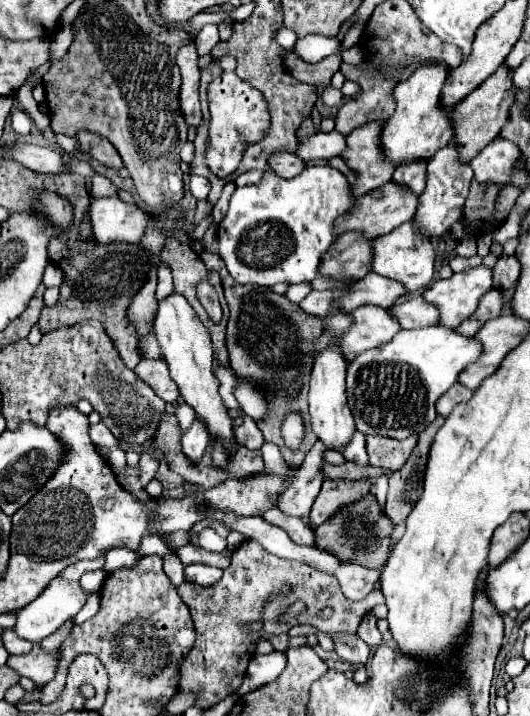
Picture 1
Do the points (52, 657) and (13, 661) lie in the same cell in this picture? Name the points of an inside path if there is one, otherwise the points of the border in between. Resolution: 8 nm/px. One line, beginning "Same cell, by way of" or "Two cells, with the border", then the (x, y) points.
Same cell, by way of (32, 664)

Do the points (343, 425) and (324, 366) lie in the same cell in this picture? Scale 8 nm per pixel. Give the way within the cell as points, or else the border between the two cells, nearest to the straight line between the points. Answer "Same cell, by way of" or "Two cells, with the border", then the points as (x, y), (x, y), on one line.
Same cell, by way of (331, 395)

